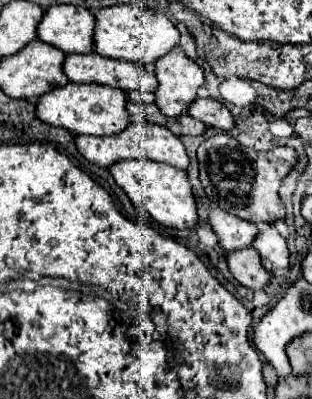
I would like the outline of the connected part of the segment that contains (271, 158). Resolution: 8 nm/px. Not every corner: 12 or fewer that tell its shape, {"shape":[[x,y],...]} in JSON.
{"shape":[[228,132],[198,146],[200,182],[254,224],[286,216],[278,198],[294,148],[256,152]]}

